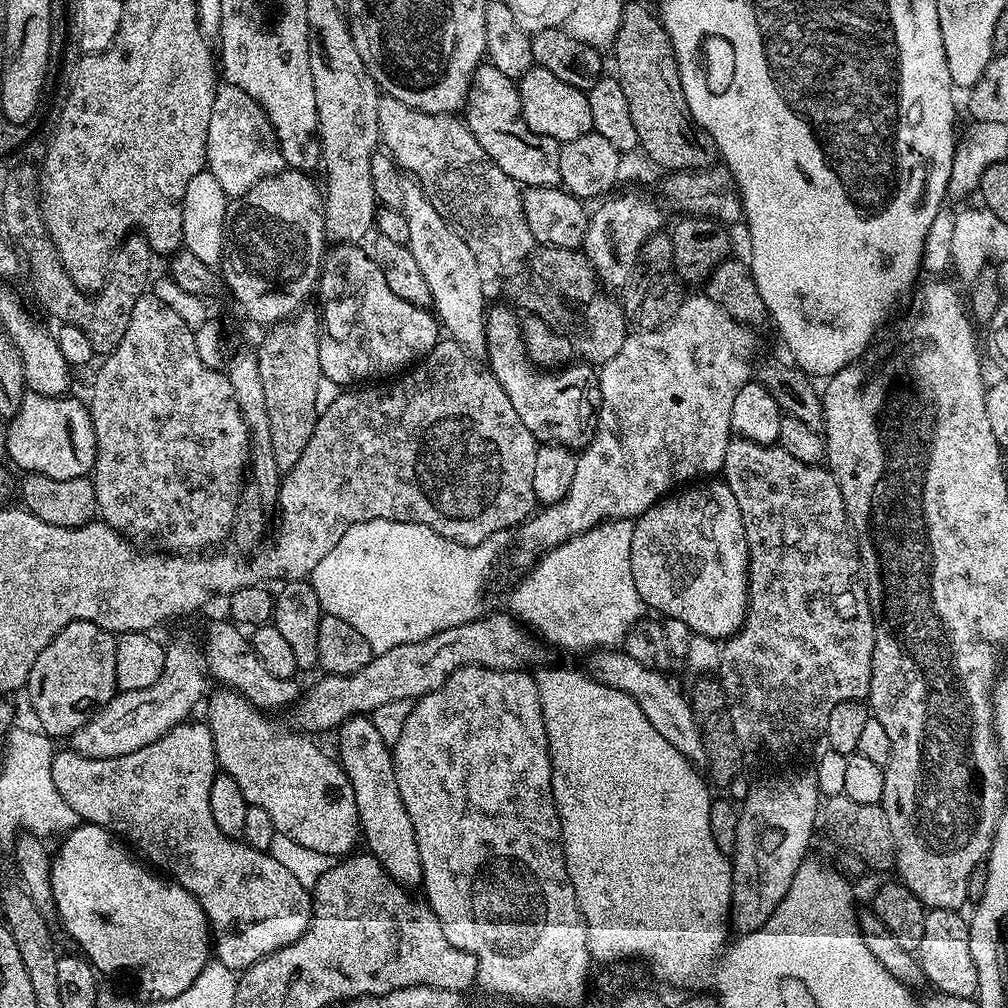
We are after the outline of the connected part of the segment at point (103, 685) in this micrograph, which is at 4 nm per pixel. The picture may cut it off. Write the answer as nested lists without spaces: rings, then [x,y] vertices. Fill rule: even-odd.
[[[70,622],[57,636],[52,639],[50,646],[38,654],[34,666],[28,675],[26,693],[32,703],[32,712],[41,729],[53,738],[71,737],[78,731],[95,712],[99,712],[105,704],[112,701],[118,689],[116,687],[116,675],[114,674],[114,654],[116,653],[116,636],[111,632],[94,626],[94,622]]]

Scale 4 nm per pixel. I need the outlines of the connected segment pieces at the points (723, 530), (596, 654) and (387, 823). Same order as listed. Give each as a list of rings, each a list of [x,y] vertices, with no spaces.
[[[700,482],[695,486],[685,487],[675,494],[669,494],[650,505],[642,515],[635,517],[630,538],[630,570],[634,574],[634,586],[638,590],[638,594],[651,611],[653,608],[654,611],[661,612],[661,617],[678,618],[678,622],[686,622],[686,626],[690,626],[690,630],[697,637],[723,642],[743,626],[744,615],[748,612],[748,546],[742,522],[742,510],[738,510],[738,498],[734,498],[734,494],[730,494],[728,484],[708,483],[712,482]]]
[[[596,650],[589,656],[592,657],[588,660],[587,671],[592,679],[634,698],[642,714],[646,714],[646,722],[650,722],[650,726],[654,726],[654,730],[658,730],[658,734],[662,734],[662,738],[666,738],[666,742],[670,742],[678,754],[692,761],[693,765],[703,765],[702,734],[698,734],[698,726],[694,722],[692,701],[664,677],[667,675],[650,666],[642,666],[642,662],[634,662],[634,658],[622,650]]]
[[[364,714],[345,720],[338,729],[338,735],[338,763],[346,778],[350,778],[350,786],[354,790],[362,840],[363,843],[368,843],[367,851],[375,856],[376,861],[386,870],[386,874],[394,878],[394,882],[409,890],[419,889],[424,882],[422,858],[418,854],[414,822],[410,822],[410,814],[406,814],[406,802],[402,802],[402,794],[398,790],[392,748],[382,742],[374,722]]]

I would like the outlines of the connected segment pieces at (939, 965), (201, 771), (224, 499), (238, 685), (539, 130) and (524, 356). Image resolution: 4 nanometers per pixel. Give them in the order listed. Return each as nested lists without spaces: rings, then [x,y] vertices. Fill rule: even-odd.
[[[933,908],[926,911],[926,927],[922,933],[922,946],[918,953],[921,970],[924,971],[924,979],[937,992],[954,994],[958,998],[973,998],[980,989],[978,986],[978,970],[974,970],[974,958],[970,954],[970,930],[968,920],[960,917],[957,910],[938,910]]]
[[[185,722],[174,726],[165,736],[150,742],[150,746],[142,746],[142,750],[134,750],[134,754],[126,754],[118,758],[86,758],[82,753],[75,750],[67,750],[68,752],[57,751],[52,758],[54,786],[58,786],[58,794],[62,794],[62,798],[66,798],[66,806],[70,806],[70,810],[74,810],[74,814],[78,814],[81,821],[97,824],[98,827],[123,838],[133,849],[136,847],[141,852],[139,855],[149,865],[155,866],[161,873],[169,872],[169,874],[164,874],[171,877],[175,883],[182,885],[190,894],[194,894],[194,898],[200,903],[208,919],[210,940],[214,945],[215,959],[232,972],[242,974],[250,966],[254,966],[254,962],[258,962],[262,958],[282,950],[282,946],[290,946],[290,942],[298,942],[298,938],[302,938],[304,931],[310,926],[312,894],[309,889],[302,886],[302,882],[298,882],[298,878],[294,878],[294,874],[290,874],[290,870],[286,870],[286,866],[281,866],[269,852],[254,850],[249,844],[244,843],[243,839],[227,836],[222,834],[222,830],[218,830],[218,825],[214,823],[214,814],[210,814],[210,786],[218,774],[216,747],[212,741],[212,731],[208,729],[207,723],[192,723]]]
[[[145,294],[138,298],[138,302],[134,302],[132,313],[130,314],[130,322],[126,326],[126,332],[122,334],[122,338],[107,353],[108,356],[104,360],[104,365],[100,368],[100,373],[96,376],[96,381],[92,384],[92,404],[90,403],[90,411],[92,414],[92,425],[94,426],[94,434],[96,435],[96,466],[90,473],[90,479],[94,490],[96,491],[96,511],[99,519],[103,523],[110,525],[115,532],[119,532],[122,536],[127,536],[133,542],[141,542],[140,540],[153,540],[156,545],[164,550],[204,550],[207,544],[216,544],[219,540],[229,539],[232,531],[233,517],[236,515],[236,504],[240,500],[242,491],[242,483],[240,479],[246,476],[246,465],[249,463],[249,436],[246,422],[239,410],[239,404],[235,401],[234,386],[229,382],[227,375],[220,368],[207,368],[200,358],[198,358],[198,346],[196,345],[196,334],[194,329],[186,322],[182,322],[182,318],[178,318],[175,310],[170,310],[170,306],[166,306],[166,302],[162,302],[155,294]]]
[[[231,622],[216,624],[208,632],[208,648],[206,644],[206,668],[221,685],[234,688],[248,698],[261,710],[268,708],[284,708],[295,705],[302,695],[302,689],[296,685],[295,679],[283,680],[274,678],[266,666],[262,666],[262,658],[252,648],[252,641],[237,625]]]
[[[535,66],[518,81],[518,87],[522,118],[534,134],[554,138],[561,144],[565,144],[592,131],[590,102],[585,89],[570,86],[570,82],[562,82],[562,78],[554,78],[550,70]]]
[[[496,304],[493,308],[491,305],[484,321],[486,362],[498,386],[506,390],[510,406],[514,406],[518,418],[522,418],[526,430],[530,430],[537,441],[583,450],[594,438],[600,414],[600,378],[597,369],[581,362],[569,363],[559,370],[545,370],[537,366],[529,357],[521,321],[516,320],[517,309],[504,304]]]

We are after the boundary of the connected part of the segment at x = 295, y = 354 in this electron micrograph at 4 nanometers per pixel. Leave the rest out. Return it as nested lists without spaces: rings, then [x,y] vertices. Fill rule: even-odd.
[[[305,306],[295,316],[271,325],[265,332],[268,333],[260,348],[255,349],[255,354],[263,397],[266,398],[267,417],[270,418],[275,461],[282,470],[287,470],[302,458],[302,450],[306,450],[306,442],[310,442],[310,434],[314,434],[317,389],[322,381],[322,366],[318,362],[322,316],[317,309],[315,312],[311,306]]]

